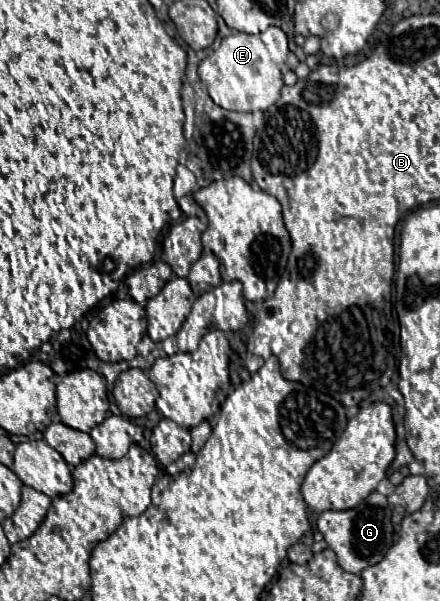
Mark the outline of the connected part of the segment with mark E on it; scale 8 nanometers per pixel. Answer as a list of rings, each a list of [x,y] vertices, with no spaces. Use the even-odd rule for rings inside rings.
[[[233,32],[233,34],[223,38],[221,46],[209,54],[205,60],[199,62],[199,78],[201,84],[207,88],[209,96],[213,98],[213,102],[225,110],[233,110],[233,112],[255,112],[255,110],[267,110],[271,104],[275,104],[281,96],[281,88],[283,88],[283,78],[279,64],[283,64],[279,60],[281,52],[289,52],[288,37],[287,42],[283,42],[281,34],[277,34],[275,38],[271,38],[271,52],[267,52],[263,40],[259,34],[245,34],[244,32]]]

